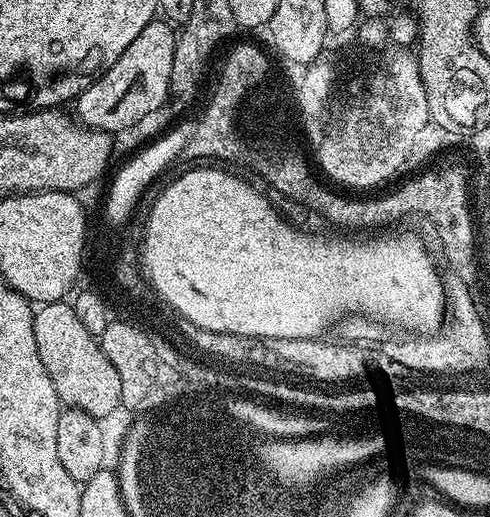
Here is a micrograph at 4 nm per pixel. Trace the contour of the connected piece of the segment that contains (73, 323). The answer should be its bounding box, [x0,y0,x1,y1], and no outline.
[34,302,122,421]

